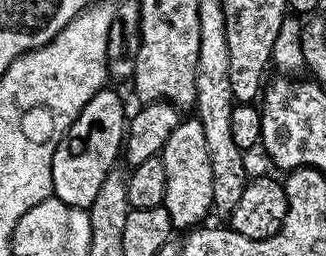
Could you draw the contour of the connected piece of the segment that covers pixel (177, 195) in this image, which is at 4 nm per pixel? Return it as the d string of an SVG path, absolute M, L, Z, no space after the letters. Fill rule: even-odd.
M184 117L180 120L177 128L173 128L173 133L169 135L169 140L165 140L161 157L167 177L163 205L169 212L172 227L176 231L186 231L202 223L199 221L206 216L207 210L209 214L213 200L213 168L209 160L209 144L205 144L205 128L198 117Z

